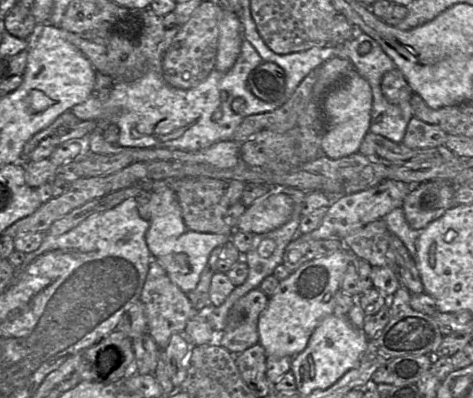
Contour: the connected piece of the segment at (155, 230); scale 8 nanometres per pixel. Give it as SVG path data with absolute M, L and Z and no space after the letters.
M153 180L151 189L148 190L152 196L149 202L150 226L145 235L147 246L171 281L188 294L197 287L212 250L231 241L231 235L190 230L183 221L176 193L167 185L166 180Z

